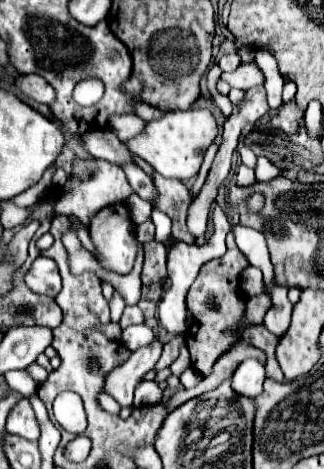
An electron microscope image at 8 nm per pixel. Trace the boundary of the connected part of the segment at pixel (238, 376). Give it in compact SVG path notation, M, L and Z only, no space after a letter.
M245 359L233 373L233 389L239 395L257 397L263 389L263 381L265 381L265 367L259 365L257 359Z

